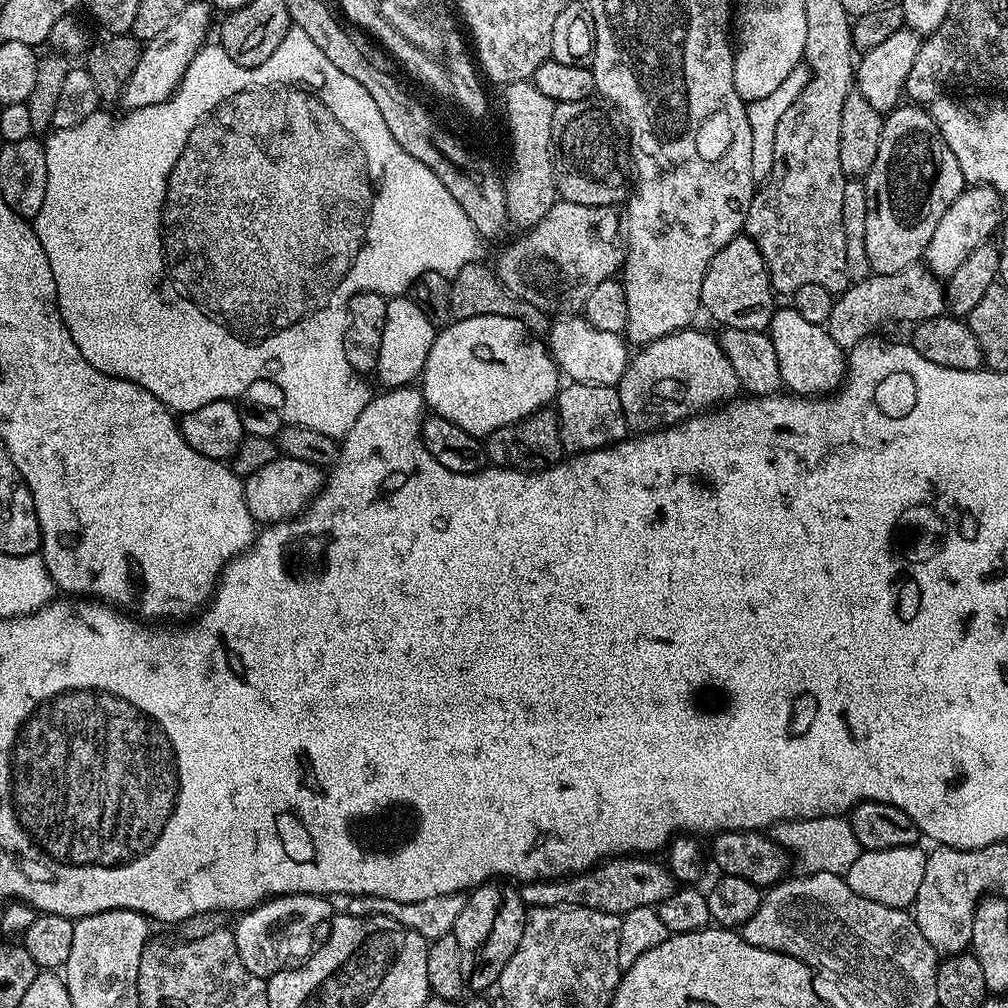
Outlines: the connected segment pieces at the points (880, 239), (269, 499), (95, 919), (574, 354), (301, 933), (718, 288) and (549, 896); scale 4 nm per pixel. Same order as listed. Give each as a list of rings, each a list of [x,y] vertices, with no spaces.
[[[897,106],[884,116],[882,142],[878,142],[878,158],[866,177],[868,189],[868,213],[866,214],[866,255],[870,257],[870,266],[877,276],[898,274],[906,266],[917,263],[923,257],[926,246],[934,235],[934,226],[942,219],[942,214],[950,210],[954,198],[962,194],[966,181],[954,150],[946,146],[946,138],[932,120],[931,111],[920,106]]]
[[[280,454],[274,462],[254,470],[254,474],[243,477],[246,494],[246,510],[250,510],[257,525],[277,524],[297,514],[312,503],[312,497],[324,487],[325,473],[310,462],[298,462],[298,458]]]
[[[111,908],[98,914],[81,916],[74,923],[74,943],[71,952],[88,952],[88,972],[96,972],[96,984],[128,984],[132,988],[132,980],[138,982],[138,966],[142,962],[144,945],[149,943],[149,917],[143,912],[135,912],[129,908]]]
[[[561,315],[553,319],[552,329],[546,335],[546,347],[561,373],[573,383],[619,385],[630,359],[630,350],[621,333],[600,331],[590,326],[581,315]]]
[[[293,892],[291,896],[273,896],[255,907],[247,909],[244,916],[234,927],[236,938],[236,949],[238,958],[242,958],[242,966],[250,970],[250,974],[263,976],[265,978],[281,972],[282,969],[289,967],[293,962],[303,961],[312,953],[314,945],[317,943],[318,936],[316,931],[323,929],[331,921],[334,909],[331,899],[326,896],[315,896],[309,892]]]
[[[747,234],[735,236],[718,254],[702,278],[701,309],[709,312],[724,328],[765,331],[772,321],[774,293],[766,270],[766,262],[758,246]]]
[[[629,854],[609,858],[594,868],[587,868],[574,876],[561,876],[558,880],[530,880],[519,885],[520,897],[529,909],[534,908],[589,908],[606,914],[624,916],[630,910],[651,908],[674,894],[678,881],[656,858]]]

